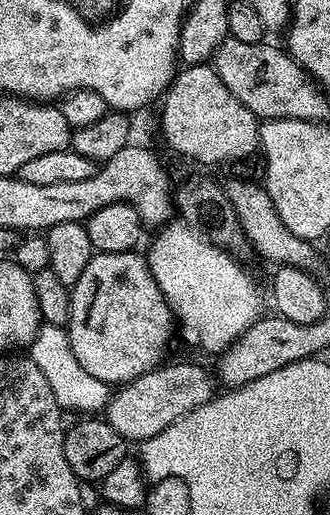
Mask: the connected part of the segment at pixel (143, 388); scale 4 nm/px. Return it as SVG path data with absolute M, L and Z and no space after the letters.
M191 361L165 365L126 382L116 392L120 393L116 397L114 394L108 400L105 419L113 427L113 431L123 436L124 441L128 443L147 441L153 435L165 431L165 427L177 423L177 419L197 411L197 407L209 403L212 397L216 396L217 388L215 389L215 381L211 378L209 370L202 369Z

